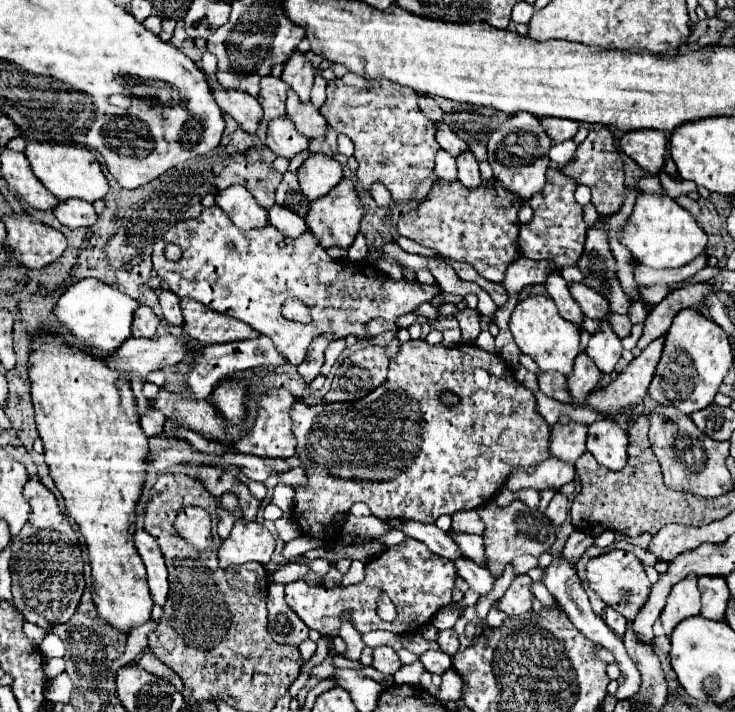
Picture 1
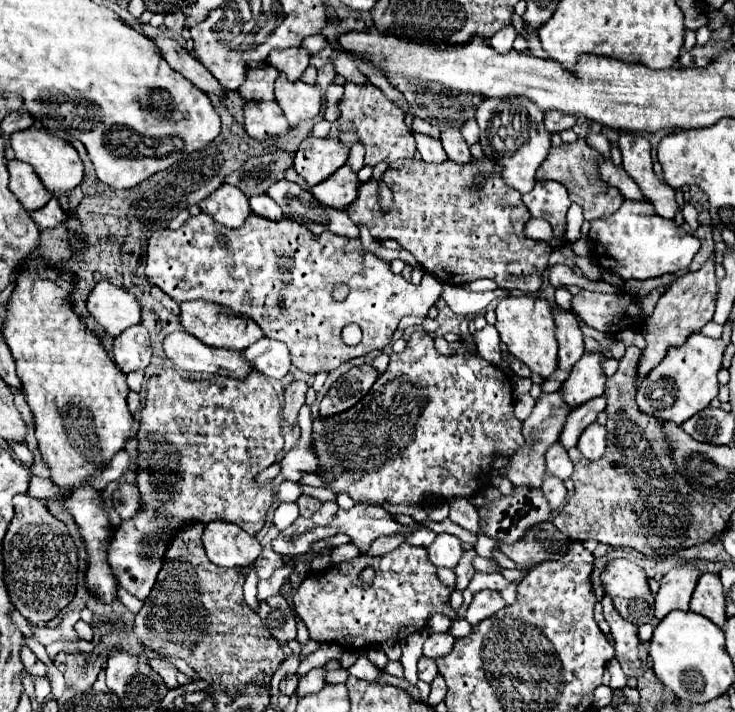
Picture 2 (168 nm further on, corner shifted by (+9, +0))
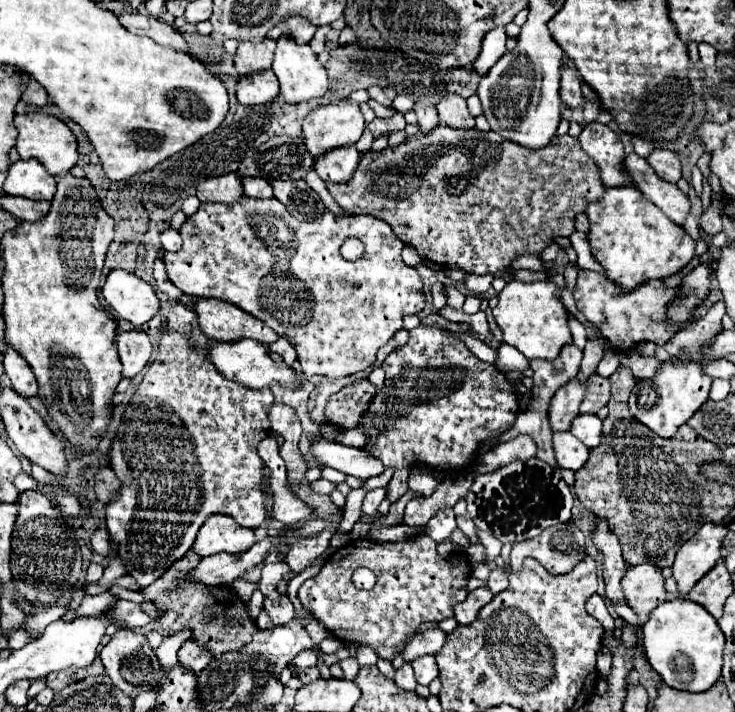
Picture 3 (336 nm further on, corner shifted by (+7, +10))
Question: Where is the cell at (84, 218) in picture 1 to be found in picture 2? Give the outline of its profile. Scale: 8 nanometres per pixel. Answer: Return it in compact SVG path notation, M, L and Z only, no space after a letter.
M51 197L51 201L45 207L31 213L31 219L35 219L35 225L43 231L43 229L53 229L59 223L63 223L65 213L63 213L59 201L55 197Z

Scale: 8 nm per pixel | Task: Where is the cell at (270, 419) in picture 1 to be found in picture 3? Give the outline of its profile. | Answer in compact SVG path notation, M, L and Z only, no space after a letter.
M165 333L159 345L159 353L155 357L155 361L149 365L147 373L143 375L143 381L139 385L139 389L135 391L135 395L131 397L125 413L123 413L123 423L119 427L119 433L113 441L113 449L109 451L109 463L113 467L113 471L117 473L117 477L121 479L121 493L107 503L107 531L109 531L109 541L117 545L117 555L123 561L125 569L137 579L137 583L141 587L151 585L157 577L161 577L165 573L165 569L181 559L185 555L185 551L191 549L195 535L199 531L199 527L203 525L203 521L213 515L213 513L225 513L231 515L241 527L247 529L257 529L269 515L267 509L267 467L265 461L259 457L257 445L267 437L267 433L271 433L271 425L269 425L269 417L267 411L273 405L273 393L271 389L245 389L243 385L237 385L235 381L225 381L225 377L221 377L217 373L217 369L213 367L213 363L207 361L205 355L197 355L191 349L191 343L181 335L181 333Z

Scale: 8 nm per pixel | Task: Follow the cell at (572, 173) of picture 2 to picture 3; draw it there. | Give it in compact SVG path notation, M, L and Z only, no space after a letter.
M439 125L433 133L417 131L415 135L407 137L395 149L387 147L387 149L383 149L379 153L367 151L365 155L361 155L357 173L345 185L329 185L327 183L327 189L329 189L331 197L335 199L335 203L339 203L345 211L349 211L353 215L373 215L373 217L379 217L379 219L387 221L391 225L391 229L395 231L395 235L405 245L411 245L411 247L417 249L419 257L429 259L429 261L439 263L439 265L445 265L445 267L457 267L457 269L463 269L467 273L477 273L477 275L503 271L503 269L507 269L511 265L511 261L515 257L525 255L525 253L541 257L541 253L549 245L553 245L555 237L569 237L575 231L575 227L573 227L575 217L585 211L585 205L589 205L593 201L599 201L605 195L605 187L601 183L597 167L587 157L587 153L581 149L579 139L575 139L571 135L555 135L553 141L545 149L539 149L537 153L533 153L531 149L521 149L521 145L513 145L511 141L505 141L503 137L497 137L497 133L493 133L493 131L481 133L477 129L471 129L469 133L457 133L455 129L449 129L447 125Z

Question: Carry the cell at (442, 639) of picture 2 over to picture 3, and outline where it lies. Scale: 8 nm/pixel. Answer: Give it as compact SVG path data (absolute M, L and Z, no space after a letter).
M427 629L423 633L417 633L417 637L413 637L405 651L403 657L405 661L413 661L421 655L435 655L447 641L447 633L443 633L441 629Z

